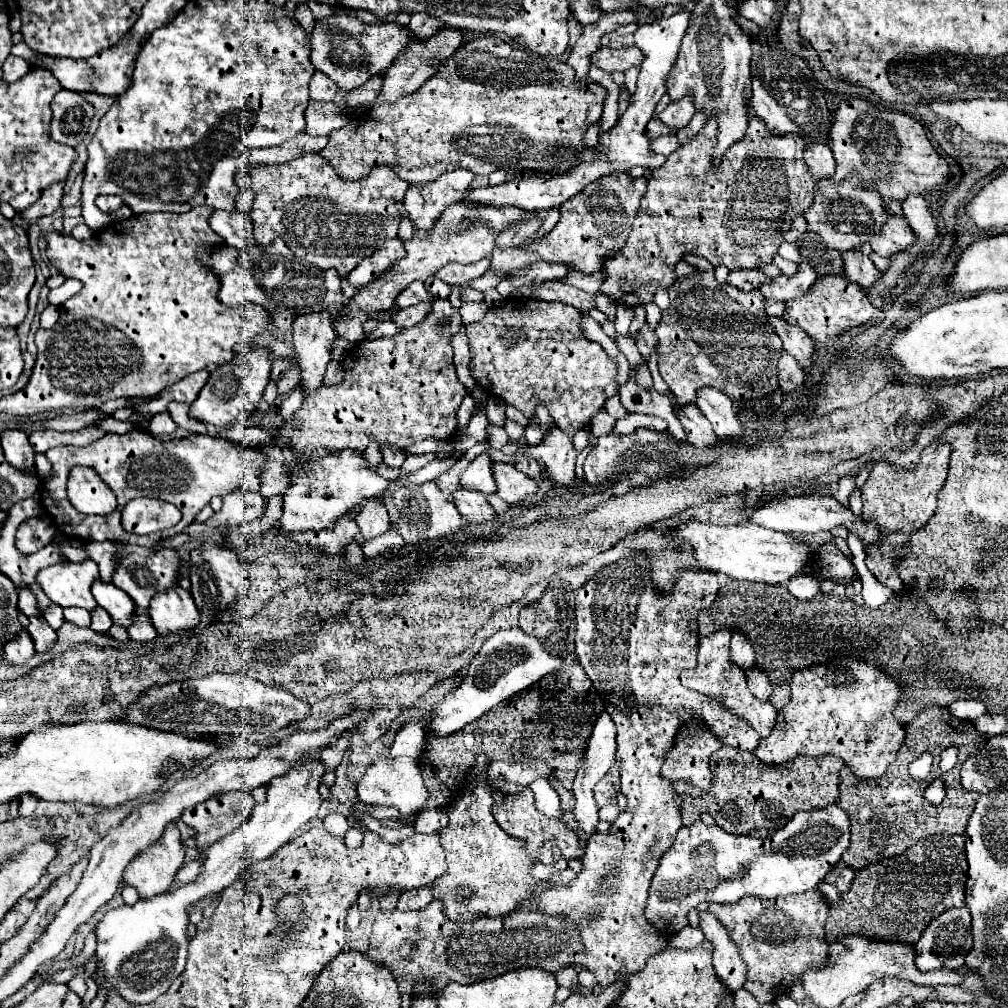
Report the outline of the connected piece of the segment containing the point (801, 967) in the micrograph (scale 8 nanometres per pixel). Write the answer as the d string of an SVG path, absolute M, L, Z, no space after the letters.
M807 890L805 894L783 898L745 896L731 906L709 904L709 912L725 924L729 936L741 950L741 956L749 966L745 990L751 992L759 1004L775 1002L787 994L793 984L801 982L803 972L827 958L829 946L825 942L823 926L829 914L829 904L819 890Z

